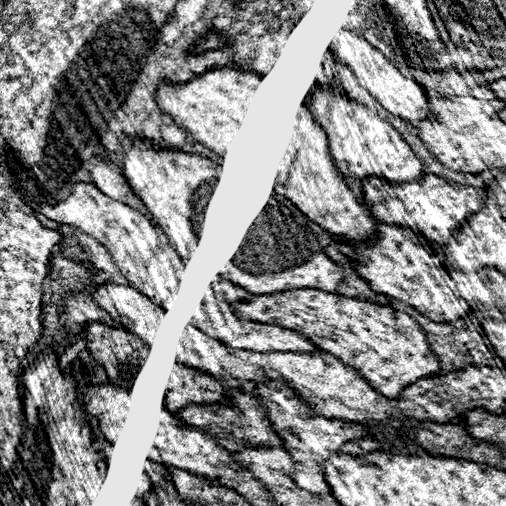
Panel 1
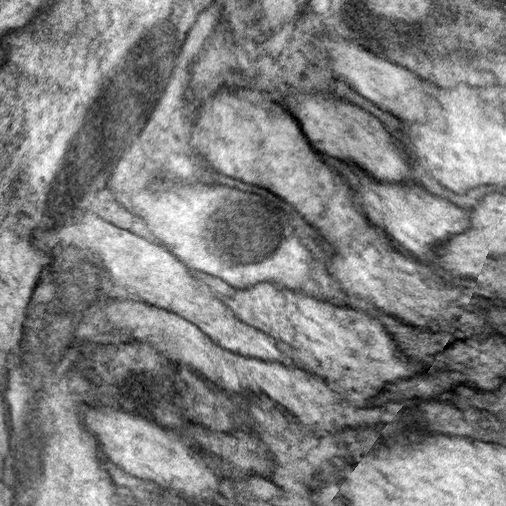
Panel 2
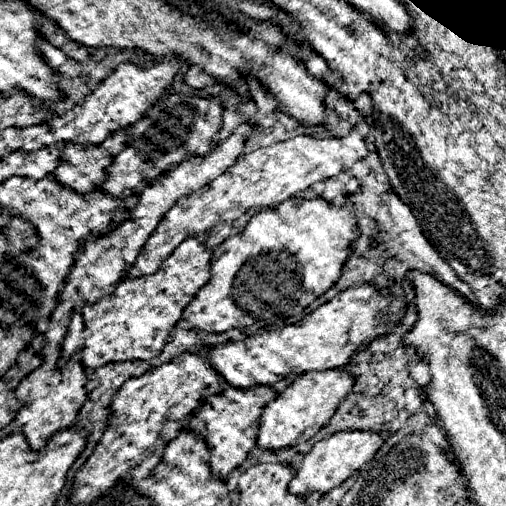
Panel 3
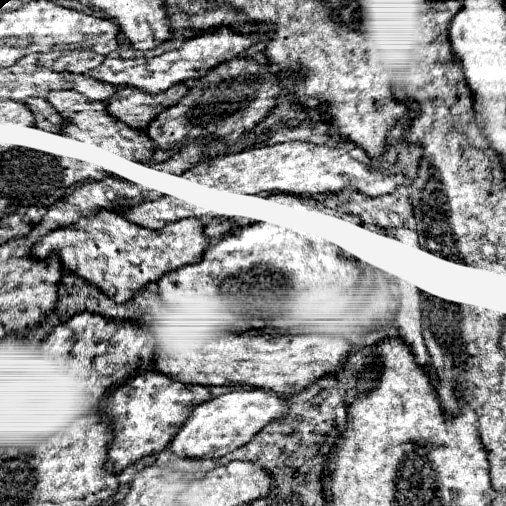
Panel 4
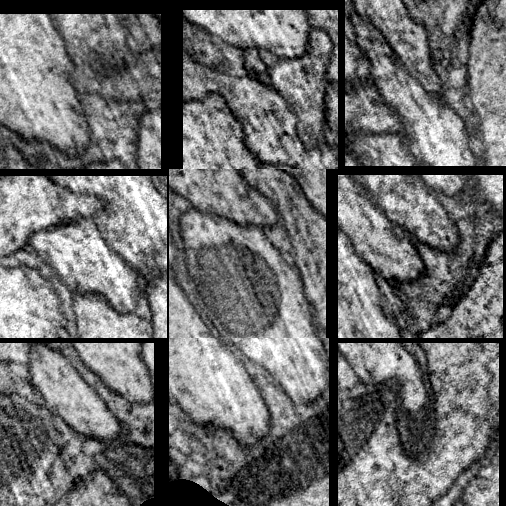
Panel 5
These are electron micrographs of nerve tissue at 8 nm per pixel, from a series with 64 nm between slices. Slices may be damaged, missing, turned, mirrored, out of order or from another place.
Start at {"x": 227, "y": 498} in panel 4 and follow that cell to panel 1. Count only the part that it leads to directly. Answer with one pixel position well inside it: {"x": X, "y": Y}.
{"x": 405, "y": 98}

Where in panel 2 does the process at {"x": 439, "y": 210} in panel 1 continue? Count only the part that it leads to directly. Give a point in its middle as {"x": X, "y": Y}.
{"x": 416, "y": 218}

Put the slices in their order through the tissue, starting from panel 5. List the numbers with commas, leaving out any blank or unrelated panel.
5, 1, 2, 3, 4

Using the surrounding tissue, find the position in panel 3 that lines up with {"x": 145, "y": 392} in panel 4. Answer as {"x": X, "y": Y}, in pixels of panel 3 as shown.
{"x": 215, "y": 412}

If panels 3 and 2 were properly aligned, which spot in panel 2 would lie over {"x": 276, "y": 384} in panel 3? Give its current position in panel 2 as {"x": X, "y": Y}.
{"x": 344, "y": 173}

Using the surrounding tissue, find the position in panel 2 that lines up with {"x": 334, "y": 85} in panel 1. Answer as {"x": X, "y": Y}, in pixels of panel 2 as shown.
{"x": 304, "y": 82}

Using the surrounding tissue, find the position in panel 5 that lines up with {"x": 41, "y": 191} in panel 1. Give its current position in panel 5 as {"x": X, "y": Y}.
{"x": 405, "y": 386}

